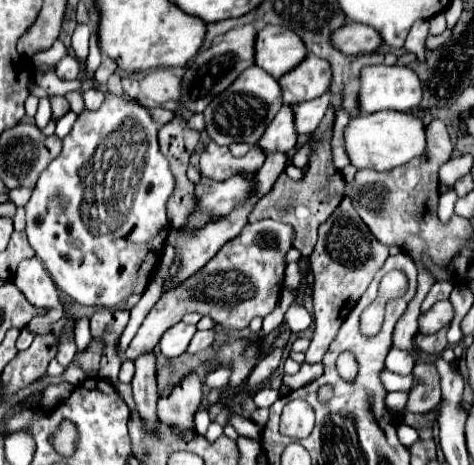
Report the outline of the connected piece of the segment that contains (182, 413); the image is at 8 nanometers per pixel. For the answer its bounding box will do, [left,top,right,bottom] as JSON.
[157,373,203,429]

